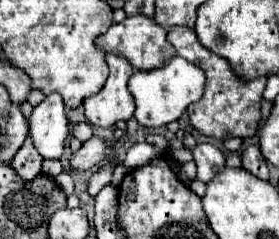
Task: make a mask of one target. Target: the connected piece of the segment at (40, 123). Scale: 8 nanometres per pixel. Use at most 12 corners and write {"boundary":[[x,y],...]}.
{"boundary":[[58,94],[40,102],[30,138],[42,158],[60,158],[70,134]]}

